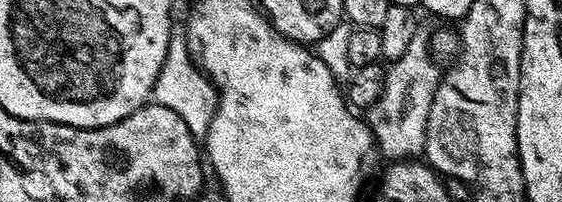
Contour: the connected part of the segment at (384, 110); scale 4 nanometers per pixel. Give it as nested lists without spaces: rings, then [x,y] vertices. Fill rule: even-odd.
[[[419,31],[413,35],[405,53],[390,62],[381,99],[365,111],[365,120],[375,137],[378,152],[391,157],[387,159],[392,162],[418,158],[427,148],[427,120],[439,86],[441,68],[433,56],[432,38],[424,33]]]

